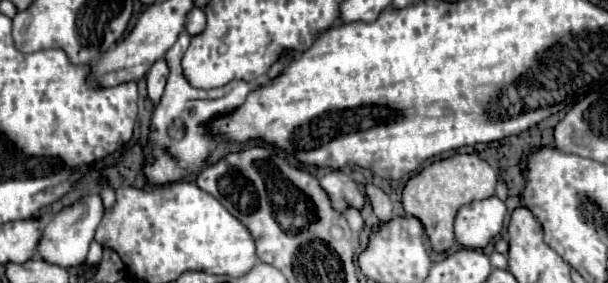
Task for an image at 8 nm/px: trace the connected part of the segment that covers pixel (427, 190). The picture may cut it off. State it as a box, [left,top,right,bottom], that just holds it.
[402,153,498,251]

